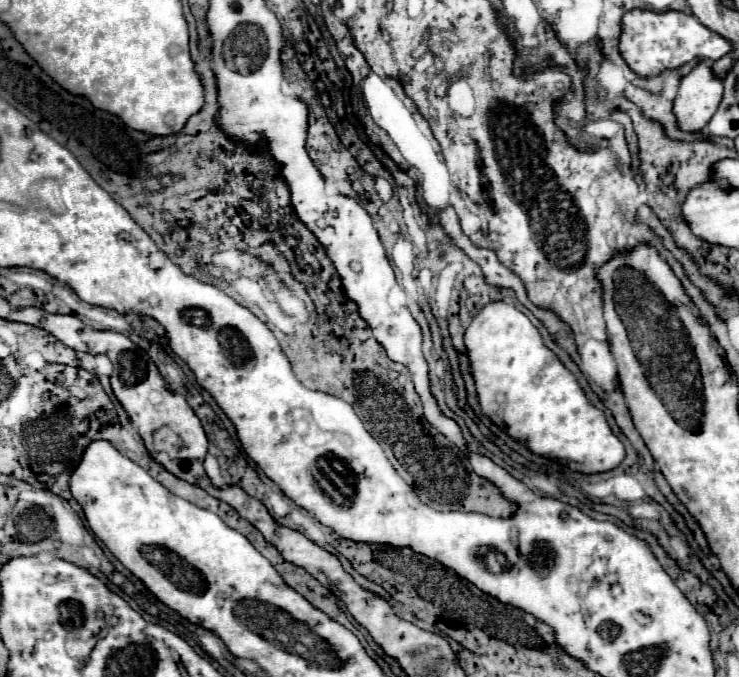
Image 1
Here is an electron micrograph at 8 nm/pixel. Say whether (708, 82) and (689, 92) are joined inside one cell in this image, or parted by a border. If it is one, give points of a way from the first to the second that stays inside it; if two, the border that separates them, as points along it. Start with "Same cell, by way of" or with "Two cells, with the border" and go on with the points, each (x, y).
Same cell, by way of (699, 85)

